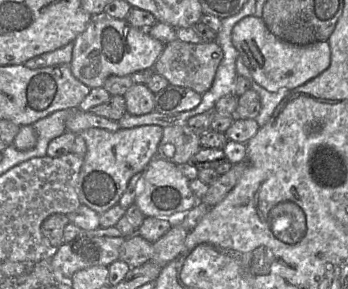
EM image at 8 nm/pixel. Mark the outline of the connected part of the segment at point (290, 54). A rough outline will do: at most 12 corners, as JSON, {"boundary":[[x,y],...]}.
{"boundary":[[246,16],[232,41],[254,80],[293,90],[331,64],[328,41],[278,39]]}

